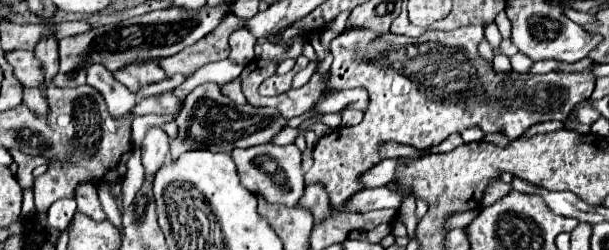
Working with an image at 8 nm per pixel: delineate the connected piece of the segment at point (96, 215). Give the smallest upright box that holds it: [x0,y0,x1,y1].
[75,184,107,220]

